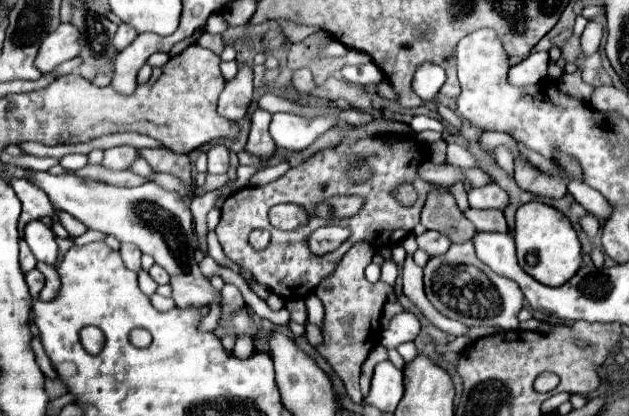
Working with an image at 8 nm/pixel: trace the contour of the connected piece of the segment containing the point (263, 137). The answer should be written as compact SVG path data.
M255 109L251 115L251 131L249 131L249 141L245 149L253 155L271 155L275 151L275 143L269 135L269 123L271 123L271 113L265 109Z

